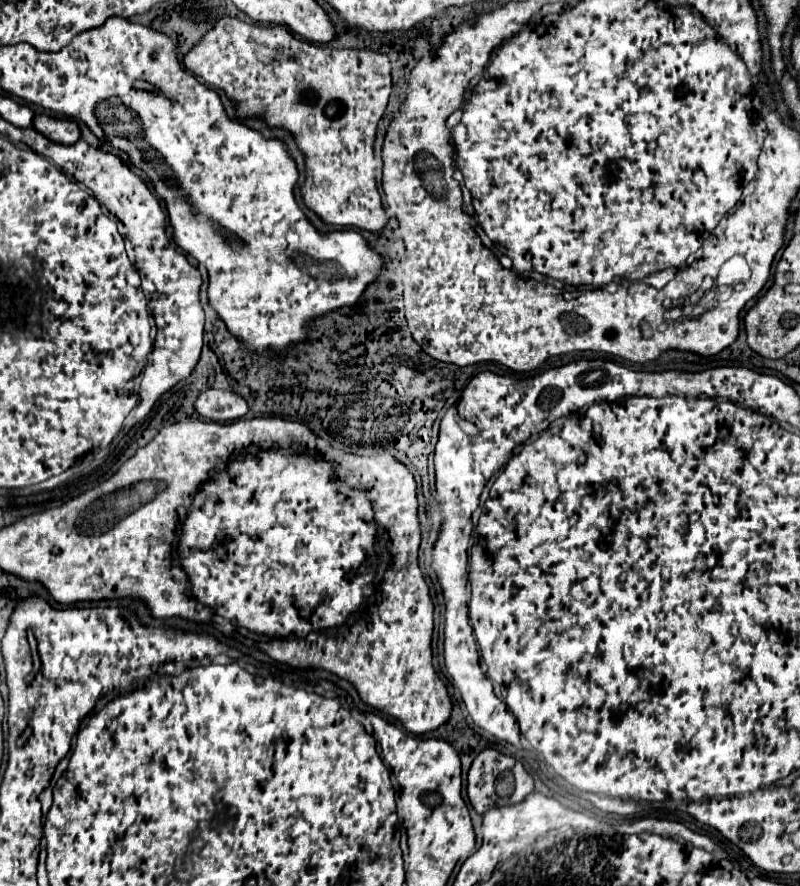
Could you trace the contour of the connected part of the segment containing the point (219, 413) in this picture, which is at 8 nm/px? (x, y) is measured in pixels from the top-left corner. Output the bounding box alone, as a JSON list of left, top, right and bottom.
[195,390,249,422]

